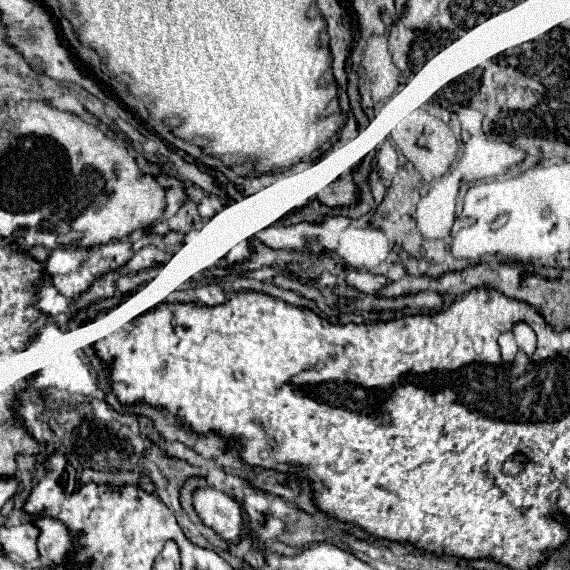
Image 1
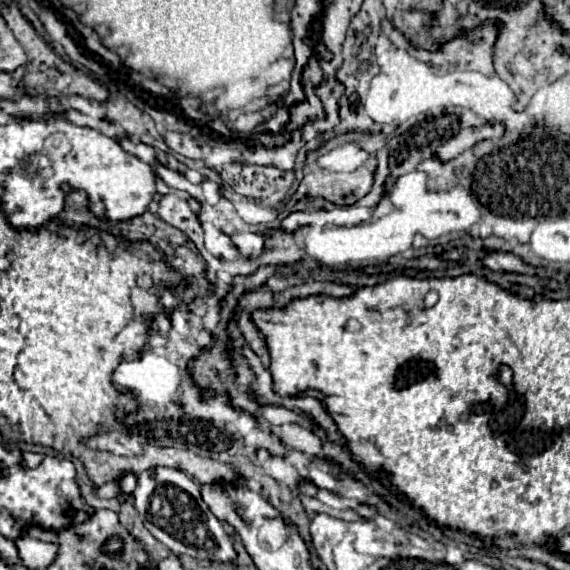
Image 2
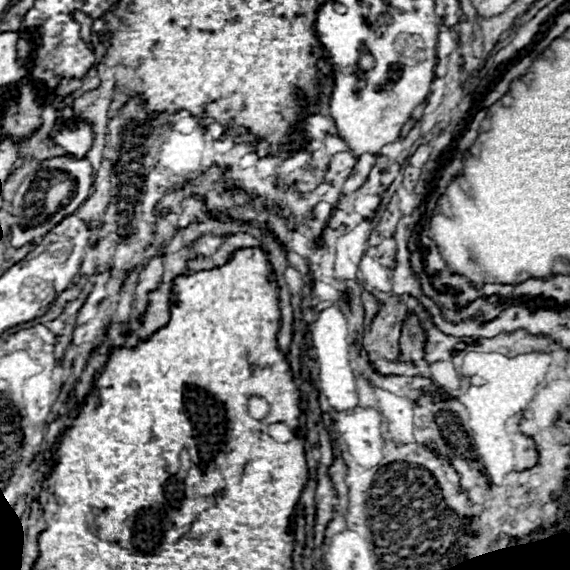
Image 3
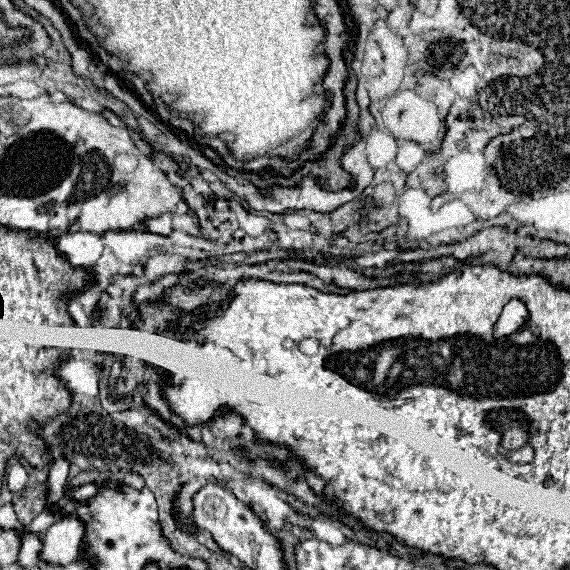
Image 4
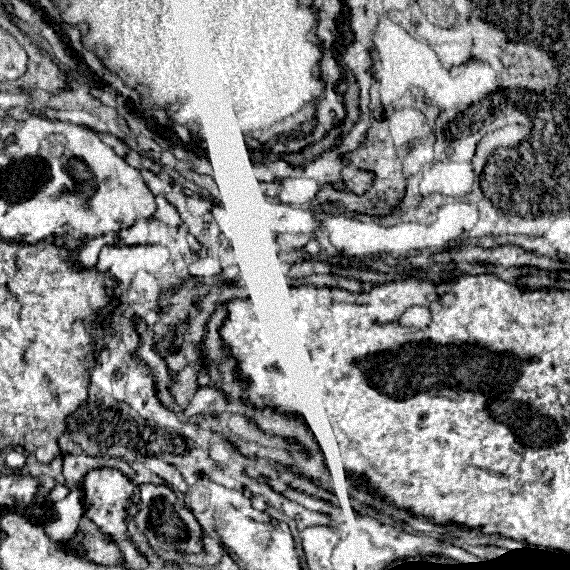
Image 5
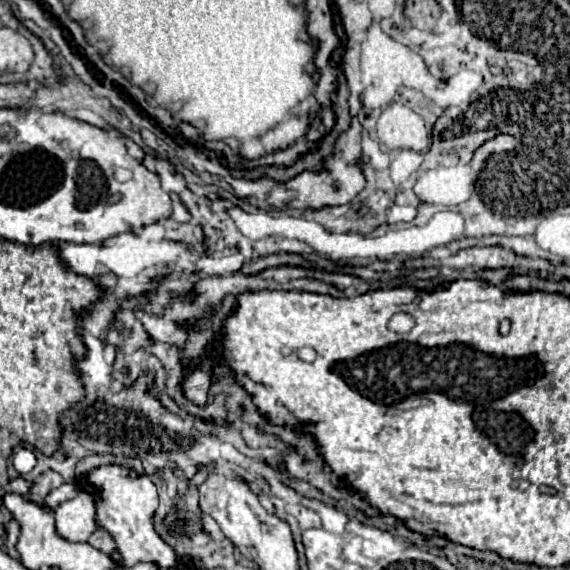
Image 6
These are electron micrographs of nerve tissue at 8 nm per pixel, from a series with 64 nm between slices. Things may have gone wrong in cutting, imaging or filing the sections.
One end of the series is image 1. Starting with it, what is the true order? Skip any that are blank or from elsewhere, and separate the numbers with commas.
1, 4, 6, 5, 3, 2

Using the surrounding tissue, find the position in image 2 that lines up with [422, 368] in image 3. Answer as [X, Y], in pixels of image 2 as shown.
[378, 154]

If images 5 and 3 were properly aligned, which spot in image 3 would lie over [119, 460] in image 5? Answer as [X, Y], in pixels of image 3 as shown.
[104, 143]

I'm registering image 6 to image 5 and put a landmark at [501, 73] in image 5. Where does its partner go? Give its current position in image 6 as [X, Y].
[492, 75]

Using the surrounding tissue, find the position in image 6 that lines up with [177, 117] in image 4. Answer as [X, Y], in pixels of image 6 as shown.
[174, 127]

